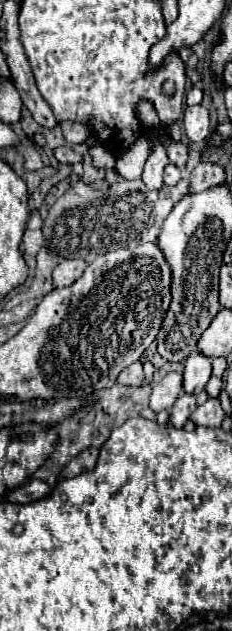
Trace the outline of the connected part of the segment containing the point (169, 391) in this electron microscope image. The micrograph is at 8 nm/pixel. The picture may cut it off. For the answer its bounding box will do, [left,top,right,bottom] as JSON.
[149,372,183,412]

